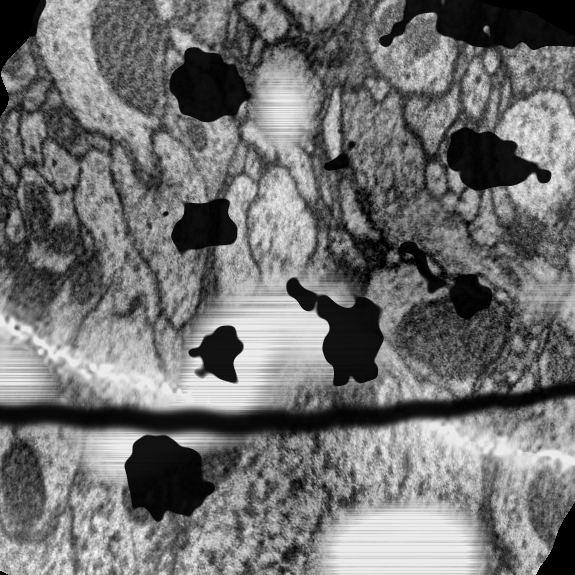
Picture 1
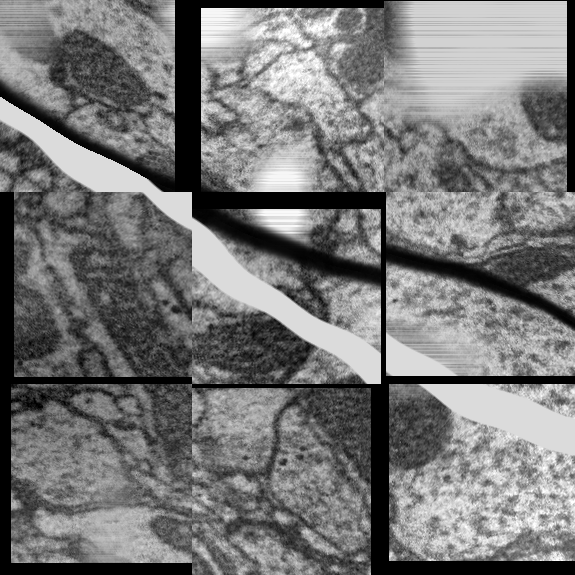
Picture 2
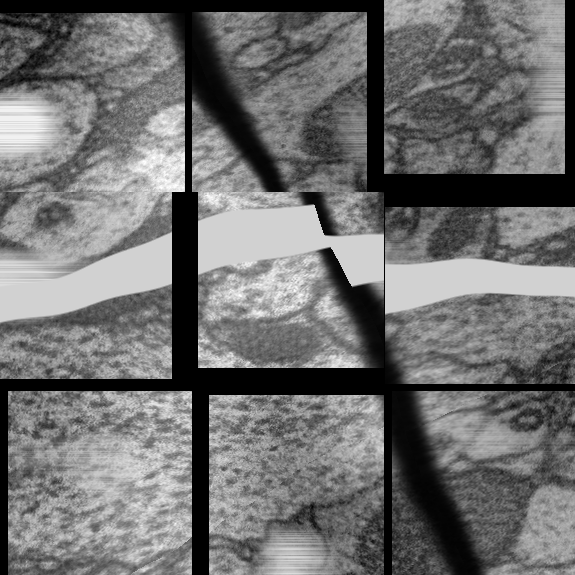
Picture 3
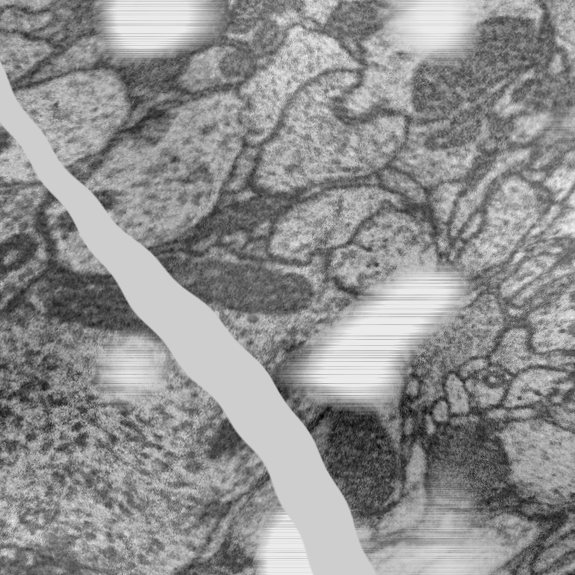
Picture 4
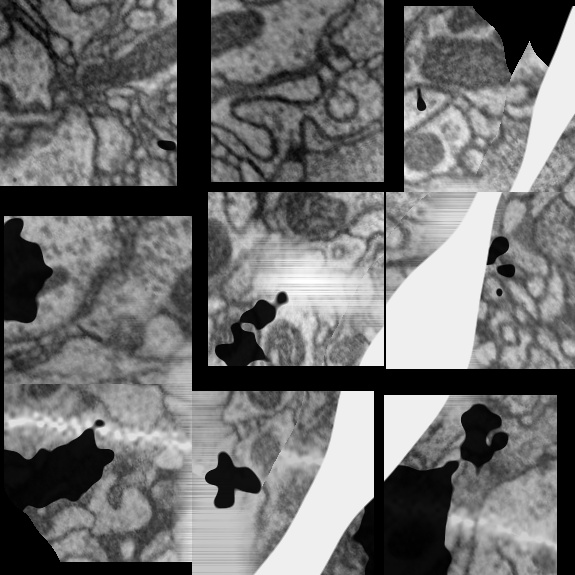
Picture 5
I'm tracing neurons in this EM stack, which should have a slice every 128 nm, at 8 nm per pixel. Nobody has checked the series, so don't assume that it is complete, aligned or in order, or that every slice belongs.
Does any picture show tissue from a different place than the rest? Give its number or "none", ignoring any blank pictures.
5

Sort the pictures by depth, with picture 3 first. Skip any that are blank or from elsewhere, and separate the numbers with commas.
3, 4, 1, 2

